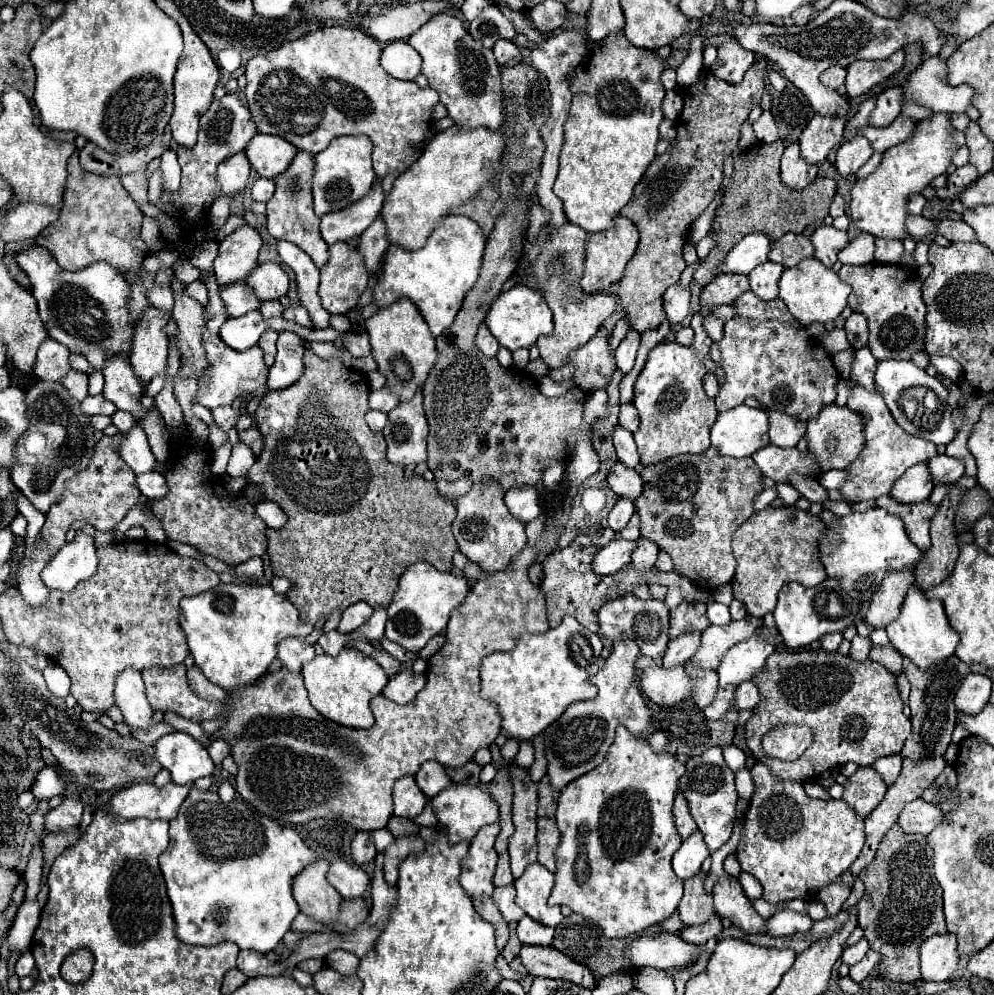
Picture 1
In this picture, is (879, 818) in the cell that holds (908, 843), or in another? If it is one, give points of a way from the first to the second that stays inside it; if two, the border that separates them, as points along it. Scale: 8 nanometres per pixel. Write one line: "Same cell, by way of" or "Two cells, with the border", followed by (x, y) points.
Two cells, with the border (859, 877), (861, 870), (873, 861), (885, 834), (897, 823)

